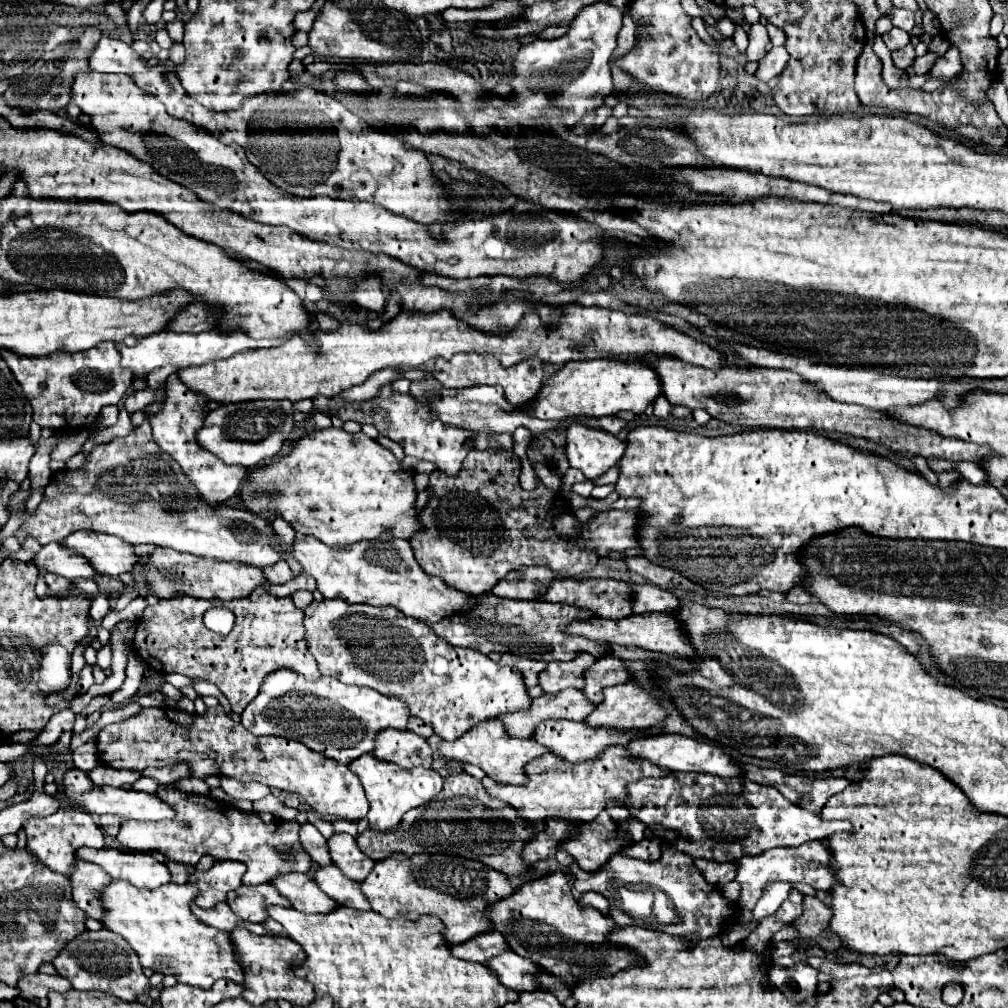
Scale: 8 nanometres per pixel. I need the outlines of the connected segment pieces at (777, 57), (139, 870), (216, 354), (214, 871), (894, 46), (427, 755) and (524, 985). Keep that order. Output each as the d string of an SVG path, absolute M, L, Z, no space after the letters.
M778 46L778 48L772 48L758 64L758 70L756 70L756 76L762 78L764 82L772 80L776 74L780 74L786 66L786 62L790 60L790 54L786 50L786 46Z
M78 848L74 856L102 866L112 878L130 880L130 884L138 888L158 888L170 882L166 864L160 864L150 854L134 854L114 848Z
M158 332L146 338L140 338L136 346L124 346L120 366L130 368L134 378L142 378L150 374L156 368L162 368L166 364L172 364L176 368L186 366L202 366L206 362L224 360L238 352L246 352L250 348L272 348L274 344L282 344L282 340L250 340L248 336L242 336L240 332L234 332L234 336L218 336L218 332L200 332L200 334L176 334L176 332Z
M216 860L208 870L198 870L188 876L190 884L198 886L196 904L200 908L212 908L216 902L224 902L232 888L242 884L244 864L232 860Z
M892 28L888 34L884 34L882 36L884 38L884 42L886 42L886 46L890 48L890 50L898 50L898 48L902 48L902 46L906 46L908 42L910 42L910 34L906 34L904 30L900 30L900 28Z
M388 728L386 732L380 732L372 754L380 760L396 762L400 768L406 770L414 766L432 766L432 748L426 744L422 736L416 736L408 730L398 732L394 728Z
M506 950L500 956L490 958L488 962L484 962L484 966L490 972L494 972L504 986L508 986L516 992L534 990L534 972L540 970L538 964L514 954L512 950Z

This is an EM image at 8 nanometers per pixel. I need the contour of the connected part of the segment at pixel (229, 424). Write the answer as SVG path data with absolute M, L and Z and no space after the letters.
M288 400L238 402L220 406L210 414L206 414L204 426L196 432L196 442L202 450L212 452L224 464L242 464L244 468L254 468L280 452L292 428L294 428L294 408Z

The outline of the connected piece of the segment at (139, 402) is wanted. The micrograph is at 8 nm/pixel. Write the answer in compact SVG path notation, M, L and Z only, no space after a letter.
M146 388L146 390L136 390L136 392L128 394L128 398L124 398L124 408L128 410L128 414L134 414L134 412L142 410L146 404L158 402L158 400L162 400L162 398L166 398L164 390L150 390L150 388Z

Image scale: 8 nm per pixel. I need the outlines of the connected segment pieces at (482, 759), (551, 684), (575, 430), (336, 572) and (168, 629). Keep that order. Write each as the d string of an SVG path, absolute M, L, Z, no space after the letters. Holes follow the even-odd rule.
M484 720L476 728L470 728L464 736L454 742L440 742L438 752L448 762L470 762L480 766L490 778L502 784L524 784L526 776L522 772L524 764L536 756L542 756L546 748L538 748L538 744L530 744L530 740L516 740L506 734L502 722Z
M580 652L576 654L576 658L568 660L568 662L548 662L546 670L540 672L538 676L538 686L544 692L560 692L566 688L584 688L584 680L582 680L582 672L586 668L592 666L596 658L592 654Z
M572 422L566 430L566 456L588 480L604 474L624 454L624 442L604 430Z
M386 532L378 540L360 540L356 544L332 550L312 536L296 534L290 548L282 544L280 536L274 534L270 546L282 556L290 550L294 560L302 564L302 574L316 580L318 591L324 598L342 598L348 604L370 604L370 606L396 606L404 616L412 616L424 622L438 622L442 616L466 610L474 596L454 592L454 588L442 584L436 576L426 576L412 556L410 542L396 538Z
M262 588L252 590L246 598L230 600L230 604L210 604L210 600L178 596L174 600L160 600L156 606L144 610L142 618L136 622L134 648L148 668L160 674L178 672L216 684L228 698L232 710L240 714L258 694L262 680L274 670L288 668L302 674L306 680L318 680L322 676L304 638L302 618L304 612L294 606L290 596L270 596ZM214 606L224 606L236 616L236 624L228 636L218 636L202 622L204 612Z

